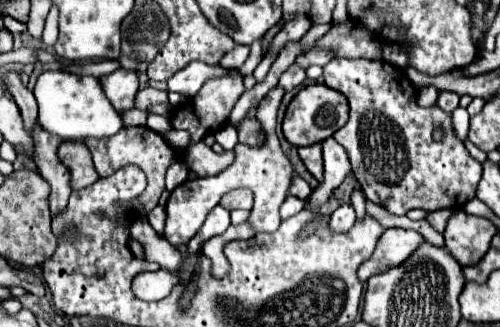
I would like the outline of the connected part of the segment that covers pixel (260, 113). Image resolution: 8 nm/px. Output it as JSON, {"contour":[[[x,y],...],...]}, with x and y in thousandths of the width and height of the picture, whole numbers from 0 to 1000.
{"contour":[[[546,272],[538,278],[518,327],[514,327],[514,364],[522,370],[530,407],[534,407],[534,437],[518,456],[494,450],[474,437],[470,443],[470,492],[446,517],[438,535],[426,541],[390,541],[390,547],[374,547],[370,560],[362,560],[358,572],[350,572],[342,584],[342,602],[334,615],[334,688],[330,688],[330,731],[346,749],[374,749],[378,731],[398,706],[398,694],[406,688],[414,651],[438,627],[442,602],[466,578],[502,578],[510,596],[510,627],[502,639],[498,657],[498,688],[510,700],[510,713],[550,713],[558,700],[558,633],[566,627],[566,615],[578,602],[578,572],[586,560],[586,511],[578,498],[578,486],[570,480],[554,407],[550,407],[550,382],[554,382],[554,339],[566,303],[566,272]]]}

